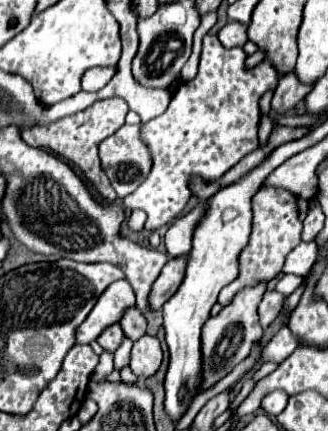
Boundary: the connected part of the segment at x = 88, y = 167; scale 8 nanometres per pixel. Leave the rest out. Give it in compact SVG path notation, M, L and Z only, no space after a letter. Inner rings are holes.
M103 99L103 101L95 101L85 111L69 115L69 117L63 117L59 121L39 123L39 125L31 125L31 127L25 125L21 129L21 137L23 137L23 141L27 145L39 147L39 149L51 149L55 155L59 155L59 157L67 159L69 163L73 163L75 167L79 167L85 173L85 177L97 187L97 191L105 197L105 201L113 203L117 199L117 195L115 195L115 191L111 187L111 181L103 173L97 149L99 149L99 143L103 139L113 135L125 123L126 115L127 103L125 101L121 101L121 99Z

